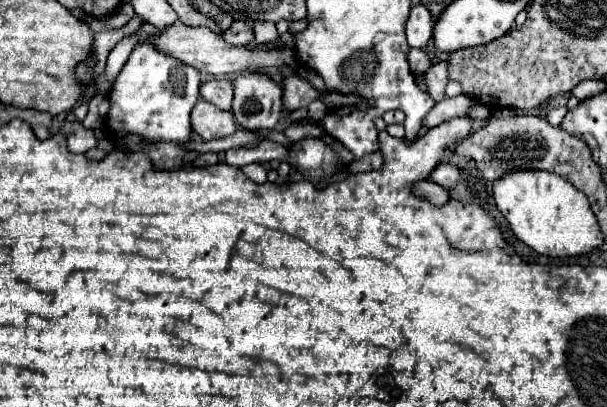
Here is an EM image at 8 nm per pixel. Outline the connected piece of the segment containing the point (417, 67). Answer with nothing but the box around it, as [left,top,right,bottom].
[407,48,432,76]

